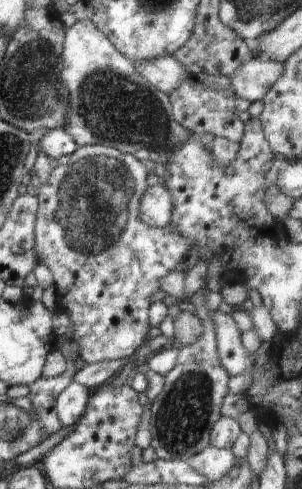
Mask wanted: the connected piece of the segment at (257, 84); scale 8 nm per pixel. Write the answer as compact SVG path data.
M252 57L231 74L231 84L238 98L260 101L267 91L283 74L284 62L279 60L261 61Z

